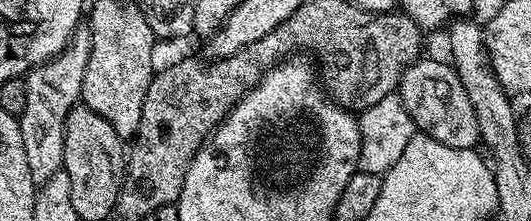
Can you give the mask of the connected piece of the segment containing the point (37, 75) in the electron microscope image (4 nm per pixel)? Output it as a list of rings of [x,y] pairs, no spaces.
[[[87,24],[80,25],[67,47],[57,57],[35,66],[25,75],[29,104],[25,104],[25,112],[18,115],[18,119],[21,144],[25,144],[25,160],[29,160],[29,172],[36,184],[47,182],[49,176],[64,169],[65,124],[69,112],[80,105],[83,97],[81,84],[85,80],[85,64],[89,64],[90,47],[91,29]]]

